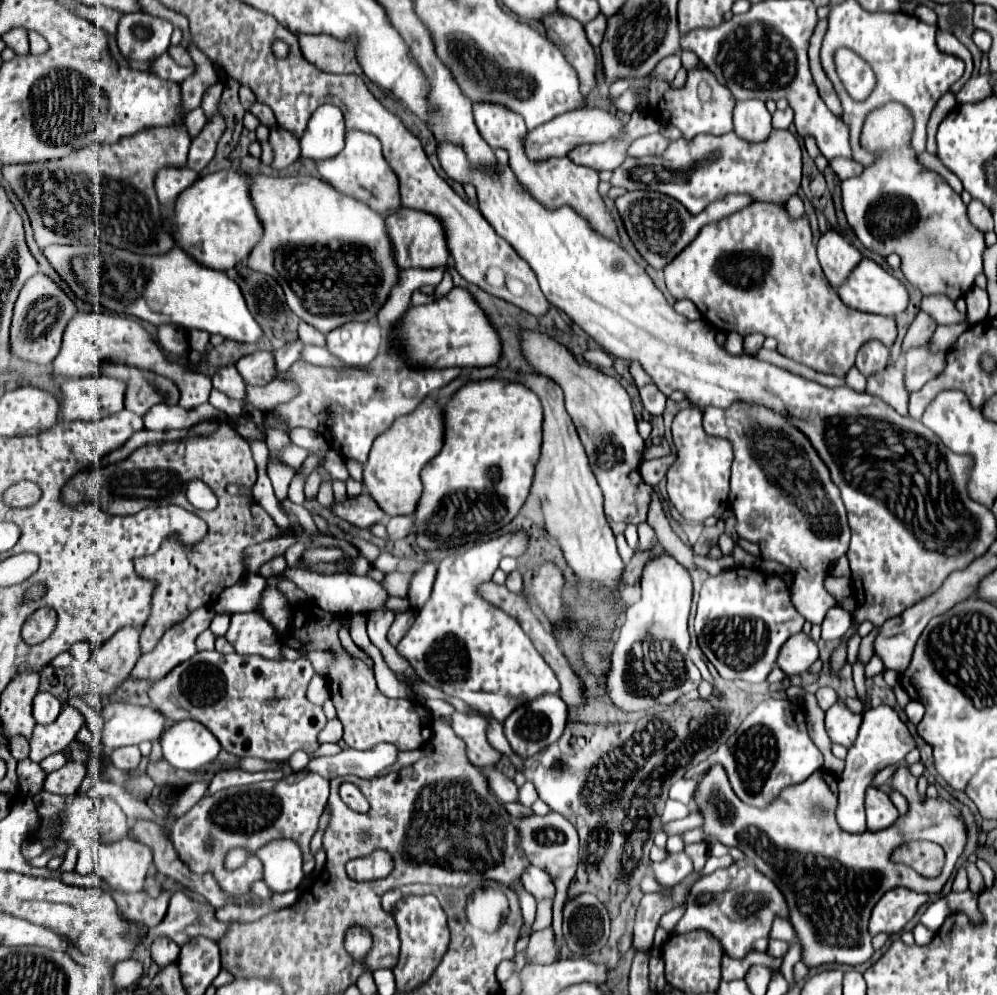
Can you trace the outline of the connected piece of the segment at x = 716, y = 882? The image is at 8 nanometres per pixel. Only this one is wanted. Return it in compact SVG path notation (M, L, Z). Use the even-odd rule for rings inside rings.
M738 860L730 868L716 870L692 884L686 912L674 932L708 930L722 942L730 958L744 958L752 950L754 940L768 938L774 916L788 918L782 892L754 864Z

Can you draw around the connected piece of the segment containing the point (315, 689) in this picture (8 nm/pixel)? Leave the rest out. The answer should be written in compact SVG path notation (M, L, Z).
M314 676L314 678L310 680L310 684L308 684L306 698L308 698L312 704L322 706L322 704L330 698L330 688L328 688L328 682L326 682L322 676Z

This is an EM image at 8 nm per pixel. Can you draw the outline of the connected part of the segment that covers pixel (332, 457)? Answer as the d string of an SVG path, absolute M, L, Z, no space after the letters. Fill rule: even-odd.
M330 448L328 454L324 456L322 466L324 466L324 470L326 470L334 480L348 480L346 462L344 462L344 458L342 458L338 452L334 452L332 448Z

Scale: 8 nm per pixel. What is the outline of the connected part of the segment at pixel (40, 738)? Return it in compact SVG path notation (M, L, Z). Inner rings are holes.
M64 706L60 716L46 726L36 726L30 740L30 760L40 762L54 752L62 752L84 726L84 716L72 708Z

